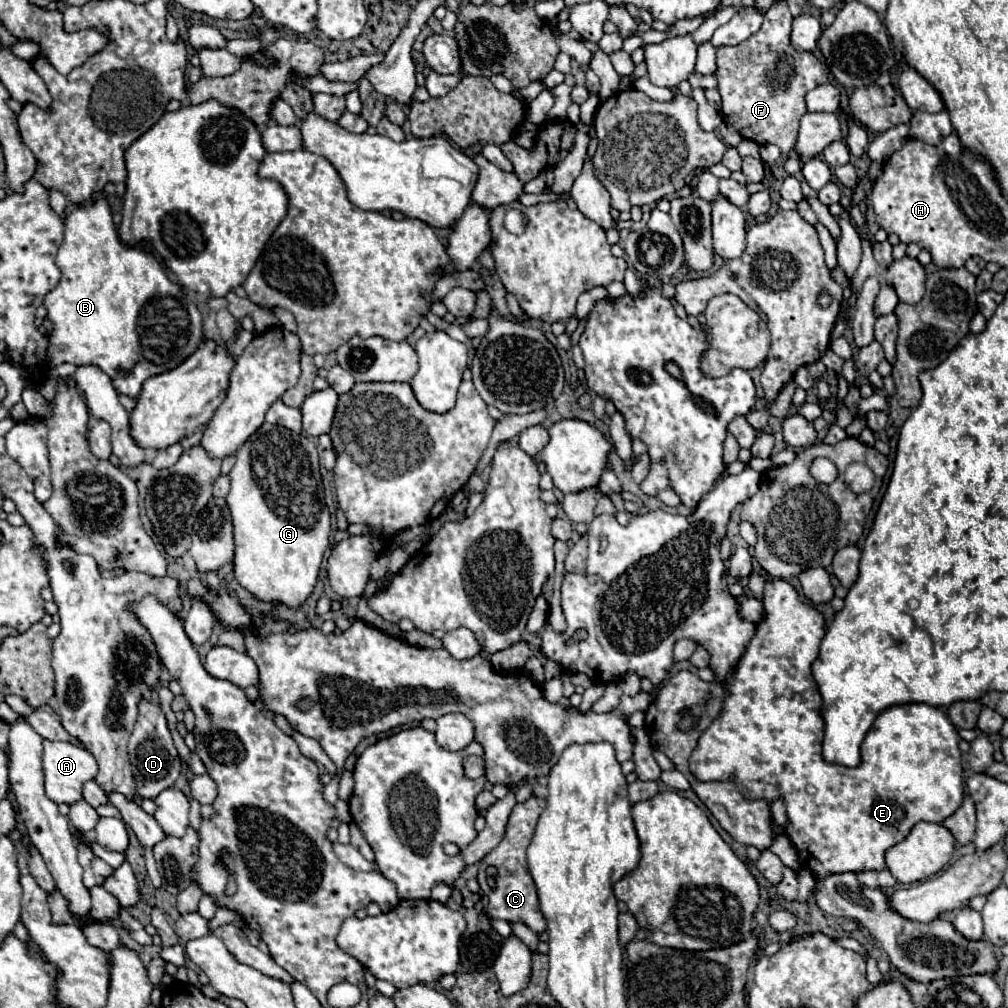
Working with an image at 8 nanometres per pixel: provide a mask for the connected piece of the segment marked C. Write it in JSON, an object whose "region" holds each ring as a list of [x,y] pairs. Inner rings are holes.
{"region":[[[531,795],[525,803],[517,803],[507,819],[507,827],[505,827],[505,835],[503,835],[501,843],[497,845],[497,849],[493,849],[487,857],[481,859],[479,875],[477,875],[481,889],[489,897],[487,917],[503,919],[507,923],[525,923],[535,933],[543,933],[547,929],[547,925],[545,925],[545,917],[539,909],[539,899],[537,899],[537,889],[535,889],[533,877],[527,869],[527,847],[531,843],[531,835],[535,831],[537,819],[543,809],[545,809],[545,799],[539,799],[535,795]],[[487,867],[497,869],[495,887],[489,887],[489,883],[487,883]]]}

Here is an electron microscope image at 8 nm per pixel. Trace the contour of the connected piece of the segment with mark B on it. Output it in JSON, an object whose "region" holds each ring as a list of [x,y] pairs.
{"region":[[[99,199],[87,207],[79,205],[67,215],[65,237],[55,263],[63,277],[57,289],[47,293],[43,301],[49,311],[47,317],[53,325],[53,335],[47,347],[47,359],[51,365],[61,365],[65,361],[73,365],[97,365],[109,375],[117,393],[137,399],[145,379],[175,369],[197,351],[203,339],[203,319],[199,309],[185,297],[179,285],[169,281],[159,261],[151,253],[141,247],[125,247],[119,241],[105,199]]]}

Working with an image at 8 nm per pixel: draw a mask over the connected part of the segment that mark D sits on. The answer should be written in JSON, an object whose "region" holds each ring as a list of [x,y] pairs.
{"region":[[[141,697],[141,701],[139,701],[137,723],[135,723],[135,729],[129,739],[129,757],[131,757],[133,777],[135,777],[139,795],[143,799],[155,799],[163,789],[173,787],[173,783],[177,781],[177,777],[181,773],[181,759],[171,741],[165,713],[161,711],[159,705],[147,701],[145,697]]]}

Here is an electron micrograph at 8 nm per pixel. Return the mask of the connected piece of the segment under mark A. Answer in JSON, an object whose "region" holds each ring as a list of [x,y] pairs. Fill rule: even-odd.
{"region":[[[43,739],[43,773],[45,773],[45,795],[55,803],[73,805],[81,799],[81,789],[87,779],[93,779],[97,771],[95,757],[85,749],[65,741]]]}

